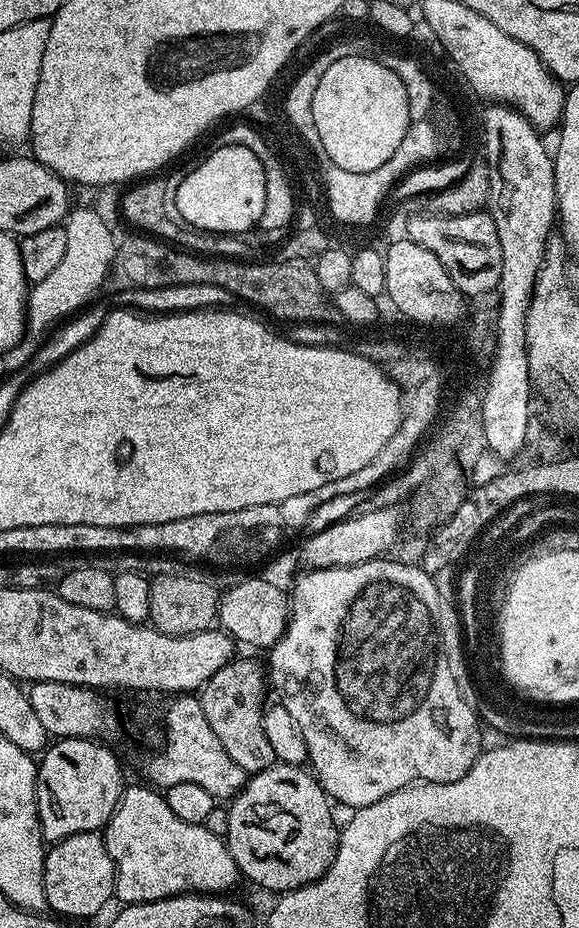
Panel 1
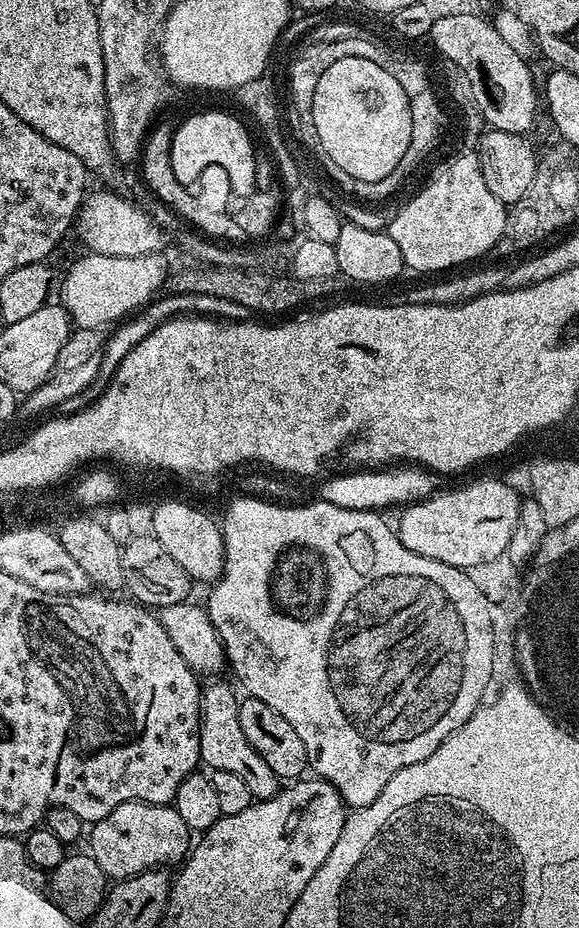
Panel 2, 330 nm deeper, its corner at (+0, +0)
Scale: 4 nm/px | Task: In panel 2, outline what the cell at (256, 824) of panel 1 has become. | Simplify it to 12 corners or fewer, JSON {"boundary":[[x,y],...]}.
{"boundary":[[220,679],[200,693],[200,759],[230,770],[252,797],[282,781],[246,740],[237,689]]}

